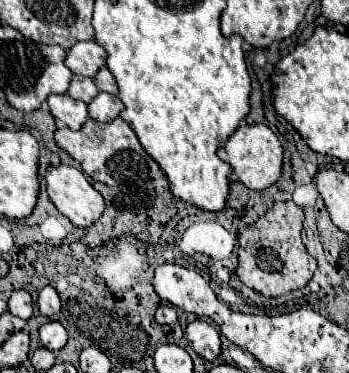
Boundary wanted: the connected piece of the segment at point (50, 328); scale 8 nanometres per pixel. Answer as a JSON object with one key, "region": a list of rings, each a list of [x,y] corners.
{"region":[[[49,321],[39,327],[39,339],[41,339],[43,347],[47,347],[51,351],[59,351],[67,343],[67,331],[61,323]]]}

